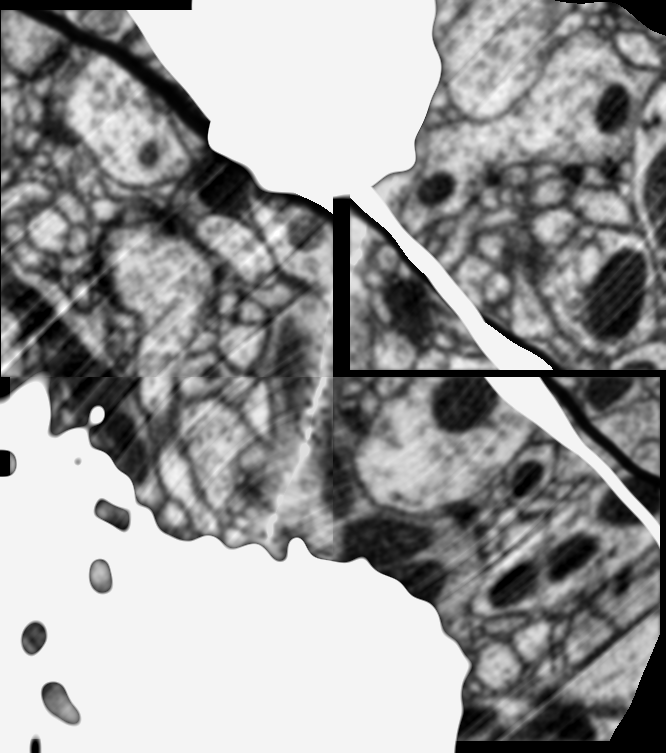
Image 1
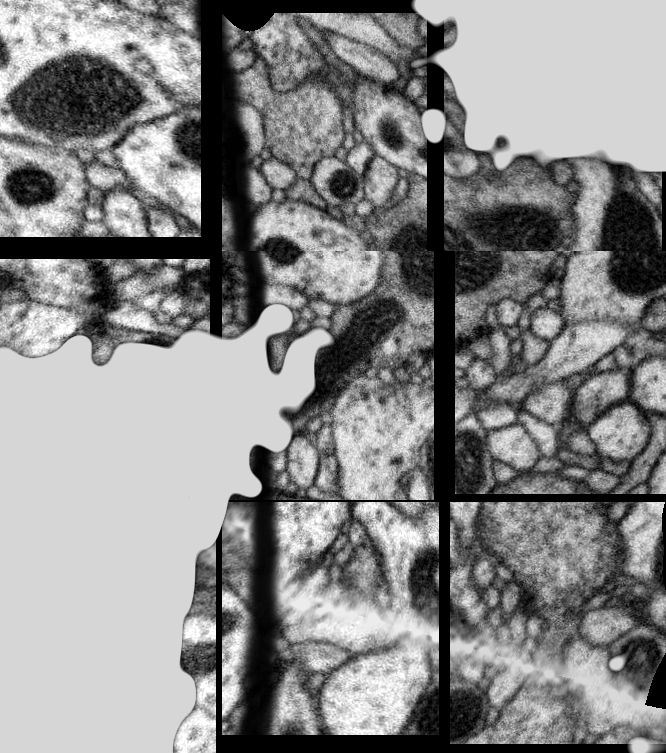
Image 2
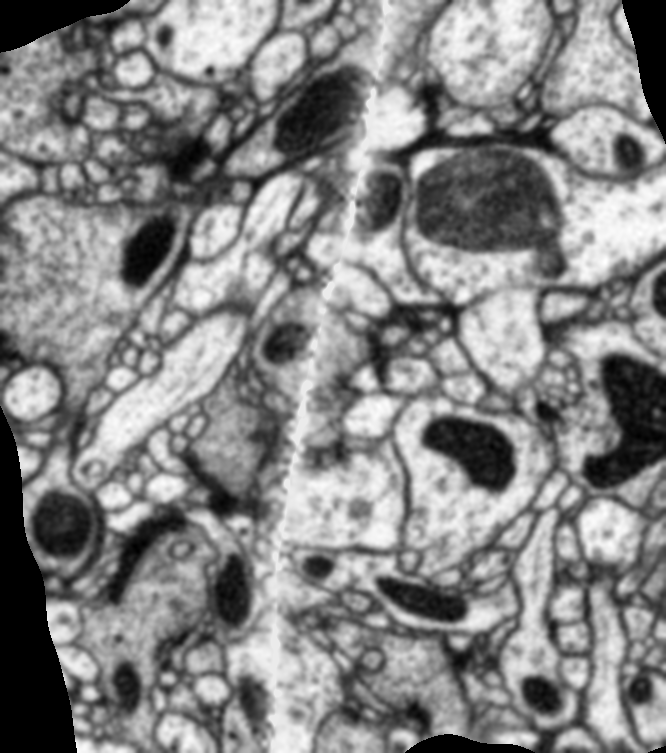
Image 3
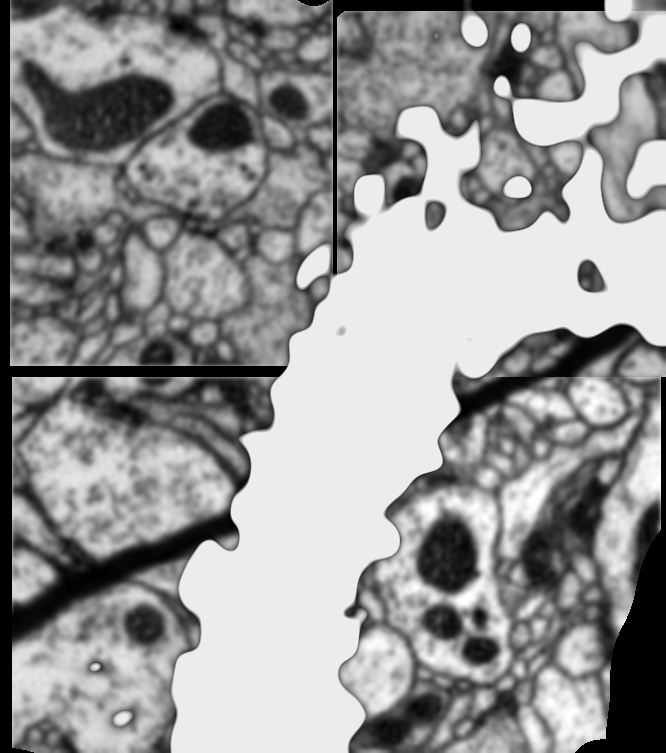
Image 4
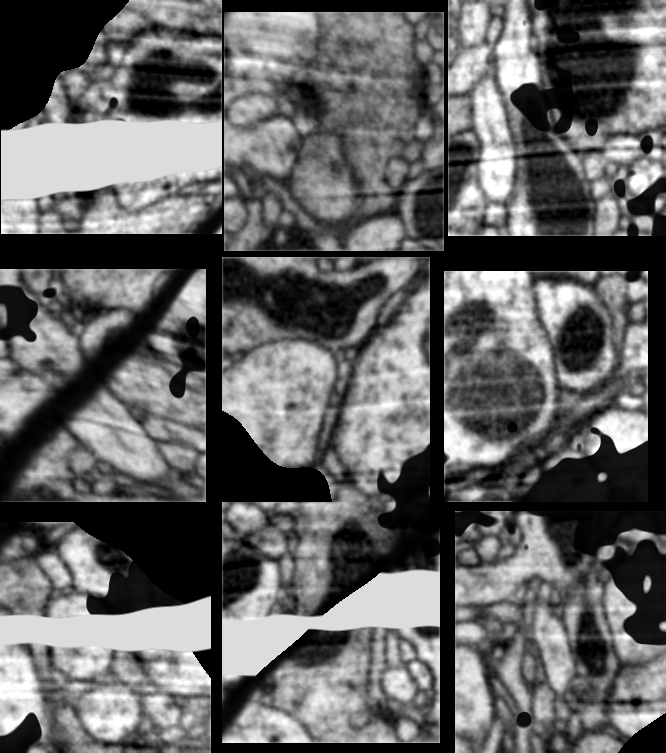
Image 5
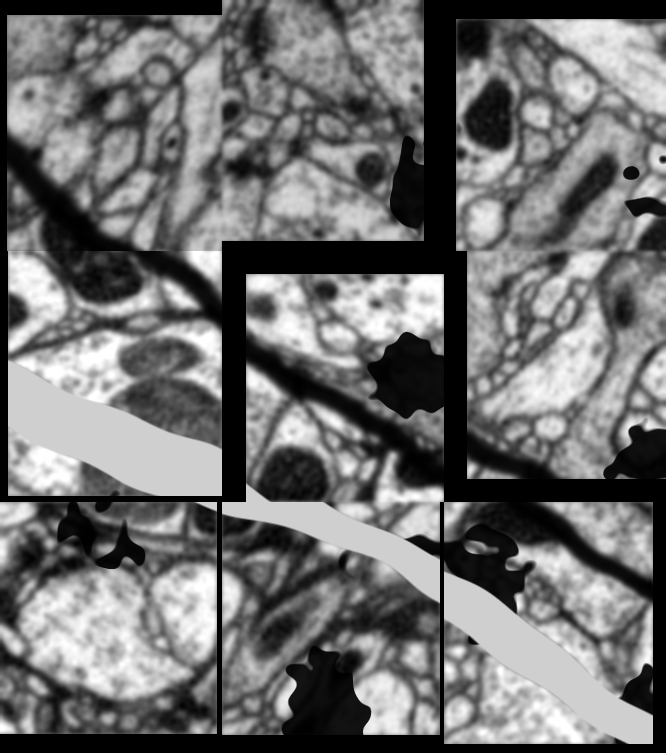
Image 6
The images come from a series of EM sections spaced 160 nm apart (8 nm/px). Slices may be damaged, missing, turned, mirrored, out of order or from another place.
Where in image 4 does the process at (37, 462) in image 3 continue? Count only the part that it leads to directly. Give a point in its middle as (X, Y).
(646, 369)

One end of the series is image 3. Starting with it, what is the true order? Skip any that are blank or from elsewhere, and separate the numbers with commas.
3, 6, 5, 1, 2, 4

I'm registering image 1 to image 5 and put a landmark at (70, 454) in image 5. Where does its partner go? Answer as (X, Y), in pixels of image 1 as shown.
(528, 200)

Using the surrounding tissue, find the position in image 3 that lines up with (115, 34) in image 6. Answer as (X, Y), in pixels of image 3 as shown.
(634, 654)

